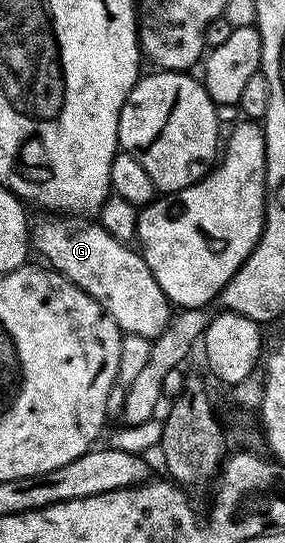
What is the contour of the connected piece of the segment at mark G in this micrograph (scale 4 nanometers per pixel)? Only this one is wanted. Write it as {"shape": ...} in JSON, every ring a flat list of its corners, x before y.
{"shape":[[44,213,38,217,40,218,37,220,34,219,30,227,30,241,33,245,33,248,35,249,35,252,37,249,37,251,46,259,44,261,53,270,59,272,60,275,66,276,70,282,78,285,78,287,82,288,84,292,89,293,92,297,94,297,94,299,98,301,100,305,102,305,104,311,107,312,109,316,111,316,116,324,118,324,121,332,130,335,143,336,146,339,154,340,160,336,166,328,168,328,169,324,171,323,172,304,169,302,168,298,162,291,161,286,158,285,154,279,153,273,150,272,149,266,146,265,144,256,141,255,140,252,138,252,135,248,130,249,131,246,129,244,118,242,117,239,114,238,112,234,108,233,99,223,84,221,81,222,84,224,76,226,77,220,73,216,62,216,58,213]]}

